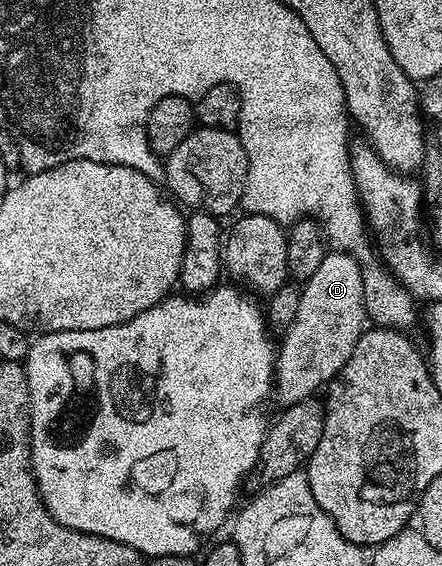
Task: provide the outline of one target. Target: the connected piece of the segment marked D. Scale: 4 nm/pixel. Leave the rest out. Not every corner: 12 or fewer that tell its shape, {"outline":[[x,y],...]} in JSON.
{"outline":[[327,252],[276,349],[279,406],[311,400],[368,328],[364,275]]}

